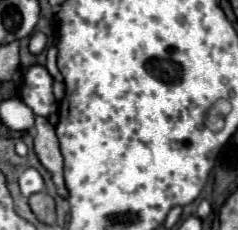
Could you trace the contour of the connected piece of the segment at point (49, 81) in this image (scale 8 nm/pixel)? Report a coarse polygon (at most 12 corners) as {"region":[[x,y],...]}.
{"region":[[46,66],[24,72],[20,98],[36,116],[56,112]]}

